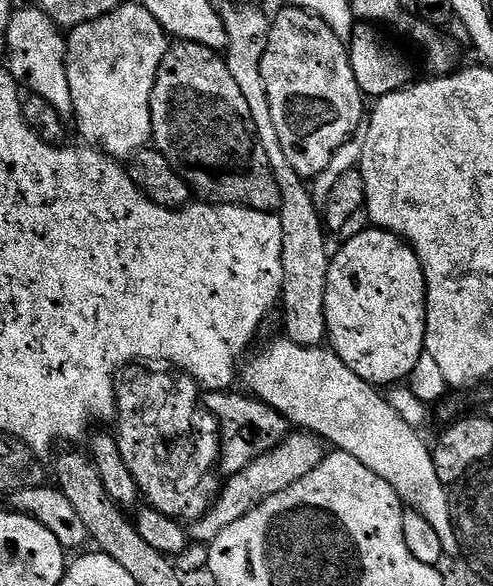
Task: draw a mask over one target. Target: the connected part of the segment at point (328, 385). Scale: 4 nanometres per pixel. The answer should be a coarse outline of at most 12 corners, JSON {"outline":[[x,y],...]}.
{"outline":[[280,339],[244,388],[359,459],[458,552],[432,448],[329,347]]}

